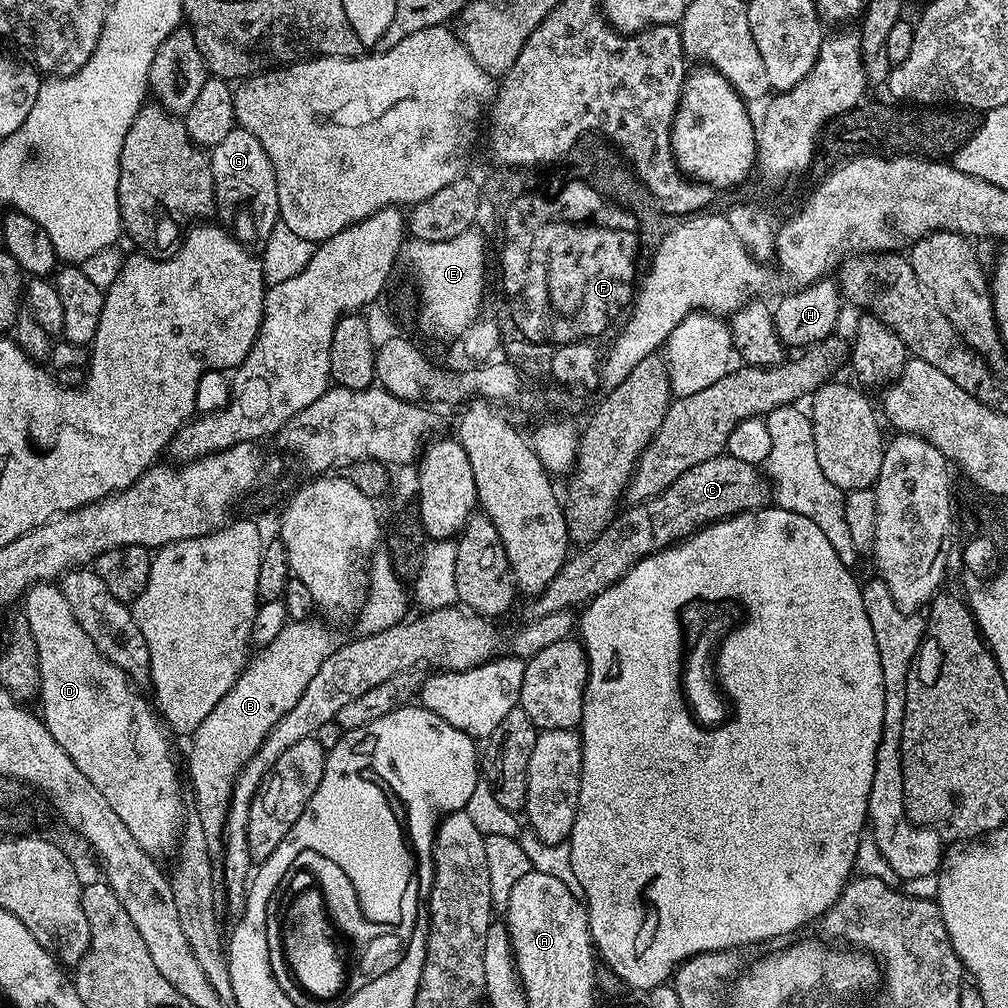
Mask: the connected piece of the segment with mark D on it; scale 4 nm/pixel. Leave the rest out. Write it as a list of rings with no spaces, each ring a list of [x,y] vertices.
[[[45,582],[28,589],[22,597],[22,611],[30,626],[30,634],[34,634],[34,646],[38,646],[38,658],[40,659],[38,704],[44,707],[42,719],[44,725],[50,730],[50,734],[54,734],[54,742],[58,742],[58,746],[62,746],[62,750],[66,750],[66,754],[70,754],[74,766],[78,766],[78,770],[82,770],[82,774],[86,774],[86,778],[90,778],[90,782],[94,782],[94,786],[98,786],[102,798],[106,798],[106,802],[110,802],[114,814],[118,814],[118,818],[122,818],[126,830],[130,830],[130,834],[134,834],[134,842],[138,842],[138,846],[142,846],[142,850],[146,850],[146,854],[152,856],[153,860],[157,862],[163,861],[163,856],[171,857],[182,827],[182,815],[180,816],[180,776],[182,780],[182,772],[181,769],[180,772],[176,769],[176,760],[172,757],[172,744],[168,741],[170,732],[163,719],[158,715],[157,709],[150,703],[149,697],[147,700],[140,693],[143,691],[128,679],[127,674],[118,670],[118,666],[114,666],[114,662],[106,659],[98,650],[98,646],[94,646],[94,642],[90,642],[90,634],[86,634],[86,630],[82,630],[82,626],[78,626],[78,618],[74,618],[74,610],[70,610],[70,602],[66,602],[62,590],[55,583]]]

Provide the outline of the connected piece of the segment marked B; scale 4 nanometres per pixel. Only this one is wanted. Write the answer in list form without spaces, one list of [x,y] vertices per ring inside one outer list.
[[[309,618],[307,620],[293,620],[286,623],[284,629],[278,634],[276,638],[269,645],[261,647],[249,659],[248,663],[244,665],[244,671],[241,672],[240,677],[234,682],[234,686],[230,686],[230,690],[226,690],[226,698],[222,698],[222,702],[218,702],[218,706],[214,706],[214,710],[210,710],[210,714],[206,714],[206,719],[203,720],[202,726],[198,726],[198,730],[193,732],[190,737],[192,749],[188,752],[188,772],[186,768],[186,776],[192,779],[192,796],[196,799],[195,811],[198,813],[202,826],[206,830],[209,841],[216,842],[223,837],[224,834],[224,820],[228,817],[228,799],[232,796],[232,781],[235,780],[236,775],[242,770],[244,763],[250,759],[258,750],[258,746],[262,744],[266,738],[266,734],[278,722],[278,718],[282,718],[286,714],[286,710],[290,710],[297,704],[298,698],[302,698],[302,690],[306,690],[306,686],[310,683],[310,678],[314,678],[314,674],[318,674],[318,666],[322,666],[322,662],[326,662],[326,658],[332,652],[334,641],[332,641],[332,632],[317,618]]]

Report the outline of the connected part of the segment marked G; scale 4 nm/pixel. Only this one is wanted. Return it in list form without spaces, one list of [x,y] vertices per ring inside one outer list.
[[[236,126],[232,132],[210,149],[212,177],[216,183],[216,208],[219,223],[227,228],[245,246],[263,246],[270,238],[270,230],[280,219],[278,210],[278,186],[274,178],[274,166],[262,150],[262,142]]]

